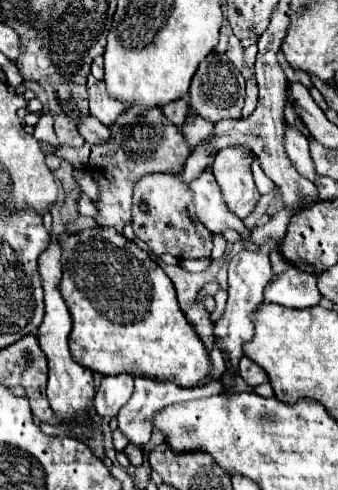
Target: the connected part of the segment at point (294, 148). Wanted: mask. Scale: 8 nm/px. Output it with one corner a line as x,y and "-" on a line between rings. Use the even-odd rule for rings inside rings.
287,126
287,132
285,132
285,140
283,142
285,142
287,156
291,158
293,166
297,168
297,172
301,176
305,176
307,180
317,182
319,174
317,174
317,170
313,166
313,160
309,156
309,142
307,142
307,138
301,132
297,132
295,128

